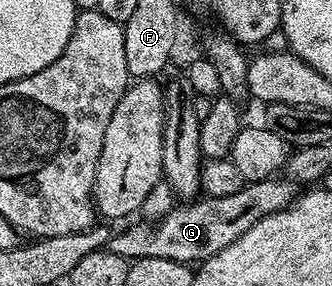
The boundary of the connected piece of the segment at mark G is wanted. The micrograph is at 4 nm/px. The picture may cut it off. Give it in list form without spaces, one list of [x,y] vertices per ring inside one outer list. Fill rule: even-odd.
[[[276,175],[265,181],[249,181],[234,195],[201,196],[199,199],[177,204],[155,227],[141,223],[142,225],[132,225],[121,233],[117,232],[110,242],[110,248],[113,253],[129,259],[157,257],[185,263],[203,263],[218,255],[222,247],[230,247],[234,239],[246,235],[246,231],[250,231],[254,223],[262,223],[262,219],[288,208],[297,196],[297,186]]]

